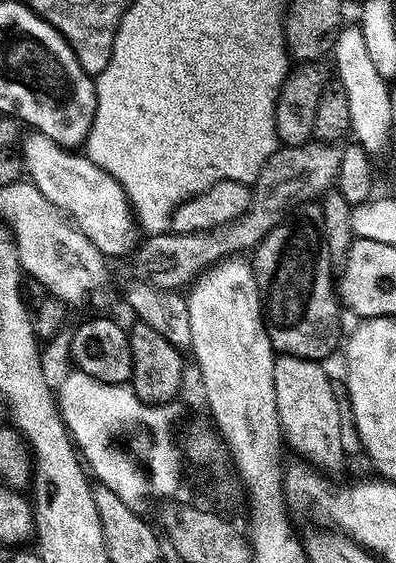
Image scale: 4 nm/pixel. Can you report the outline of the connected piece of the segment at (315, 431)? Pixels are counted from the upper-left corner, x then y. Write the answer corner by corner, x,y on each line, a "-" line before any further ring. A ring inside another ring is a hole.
282,355
276,356
275,366
273,367
273,391
275,392
275,398
277,399
277,415
279,416
279,426
283,429
283,440
286,448
291,449
295,453
300,453
305,460
308,461
310,468
315,471
324,469
327,473
339,473
343,469
343,417
345,421
345,413
339,410
339,401
341,405
341,397
335,394
335,389
331,386
331,381
327,378
327,373
323,370
324,366
317,361
306,361
300,357
285,357

